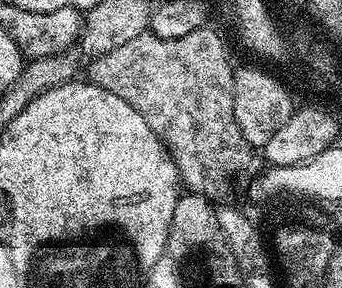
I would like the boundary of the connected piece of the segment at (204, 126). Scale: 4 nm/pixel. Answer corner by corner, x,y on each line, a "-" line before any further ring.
212,25
194,29
186,37
177,39
159,39
157,35
145,33
134,37
132,41
110,49
95,60
96,75
94,81
110,93
122,97
126,105
138,109
160,136
169,151
172,152
176,167
180,171
183,186
189,192
204,195
207,199
220,201
228,191
228,182
232,179
232,170
239,165
240,159
250,154
244,138
236,130
232,121
232,72
233,64
228,64
228,51

